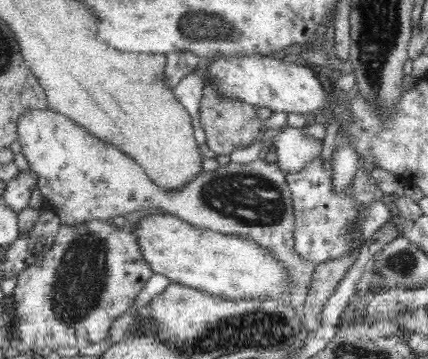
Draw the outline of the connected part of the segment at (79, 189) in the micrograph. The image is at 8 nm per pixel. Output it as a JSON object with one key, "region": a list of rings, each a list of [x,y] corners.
{"region":[[[50,108],[23,113],[17,123],[17,141],[30,170],[37,176],[44,204],[54,206],[61,225],[108,222],[116,216],[160,209],[198,228],[252,240],[287,271],[290,292],[287,299],[304,317],[305,299],[314,281],[316,265],[305,261],[295,248],[291,189],[285,179],[287,175],[276,162],[256,160],[250,165],[229,162],[215,171],[203,171],[179,189],[166,190],[154,184],[133,158]]]}

